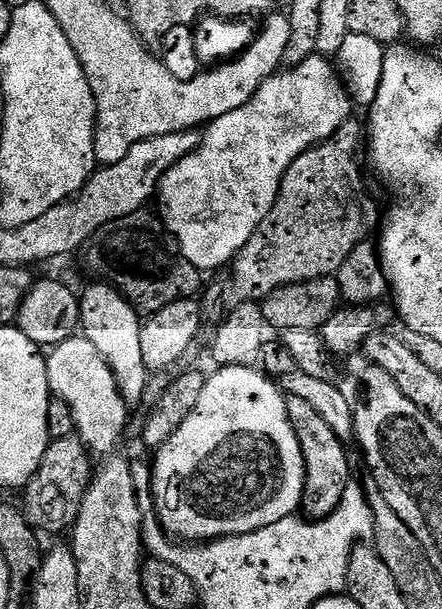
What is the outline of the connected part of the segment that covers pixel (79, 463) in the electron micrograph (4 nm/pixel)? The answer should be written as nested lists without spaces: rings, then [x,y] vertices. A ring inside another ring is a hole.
[[[76,434],[50,443],[41,463],[41,469],[29,479],[29,483],[23,489],[23,495],[25,495],[23,511],[29,517],[29,523],[34,529],[42,533],[43,531],[61,532],[64,528],[65,531],[72,529],[79,510],[83,506],[83,498],[85,491],[89,489],[89,481],[93,478],[95,464],[92,462],[94,463],[89,449]]]

